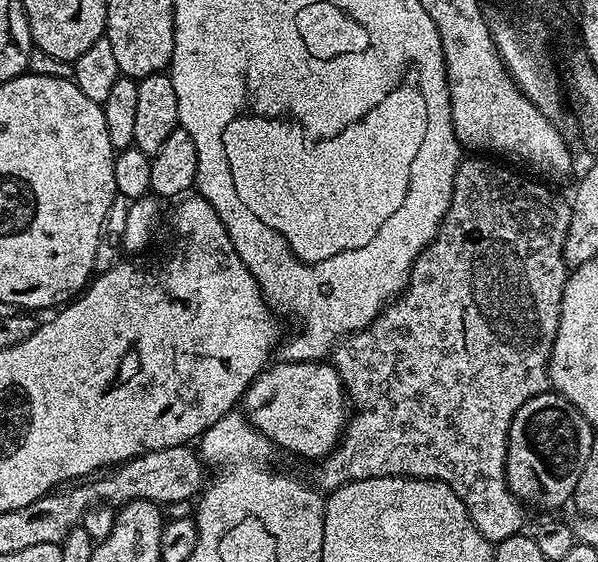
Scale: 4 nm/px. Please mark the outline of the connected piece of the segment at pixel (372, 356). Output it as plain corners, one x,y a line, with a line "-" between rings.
465,156
456,168
452,198
440,221
440,229
434,240
416,256
416,261
408,272
408,282
403,292
389,301
380,314
363,329
349,333
336,342
330,354
330,364
338,371
340,382
344,385
344,392
350,402
351,412
353,409
356,414
353,417
351,414
347,418
339,444
317,464
320,466
313,471
311,480
320,491
331,491
346,483
375,477
422,477
425,481
441,481
450,487
450,491
454,491
454,495
458,495
458,499
462,499
474,527
478,527
480,534
486,540
495,543
502,539
510,539
525,528
525,506
508,490
504,478
508,428
518,407
522,407
522,403
534,399
539,393
545,392
550,385
548,357
552,354
552,343
560,322
560,300
570,272
569,266
564,263
564,239
570,225
570,205
565,198
563,201
558,194
551,193
548,190
551,188
547,184
523,172
513,171
495,160
483,161
480,157
483,156

